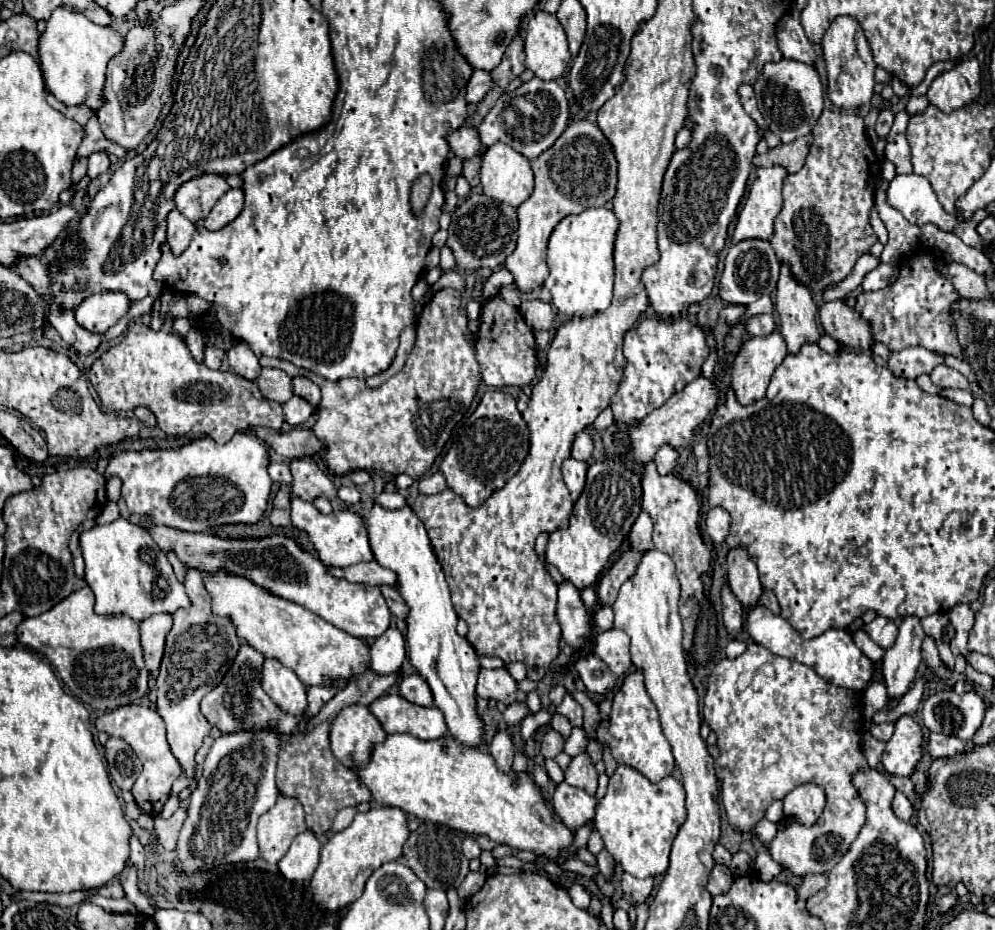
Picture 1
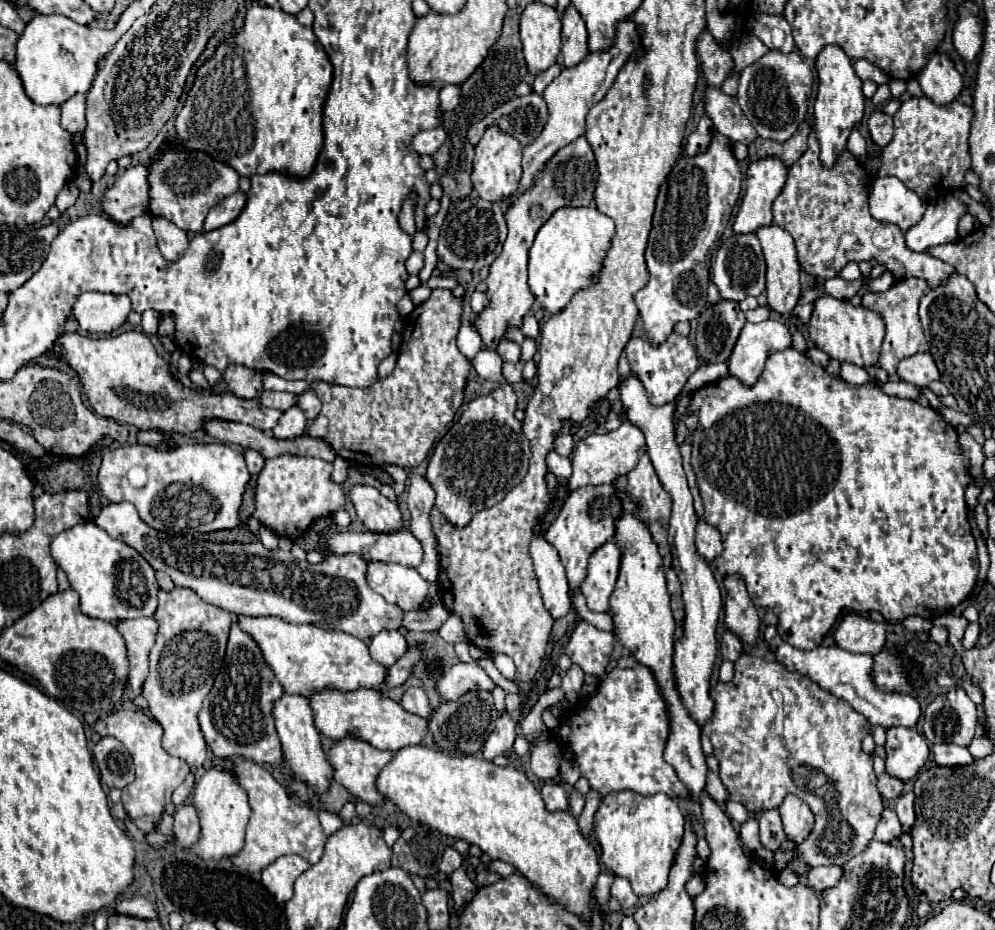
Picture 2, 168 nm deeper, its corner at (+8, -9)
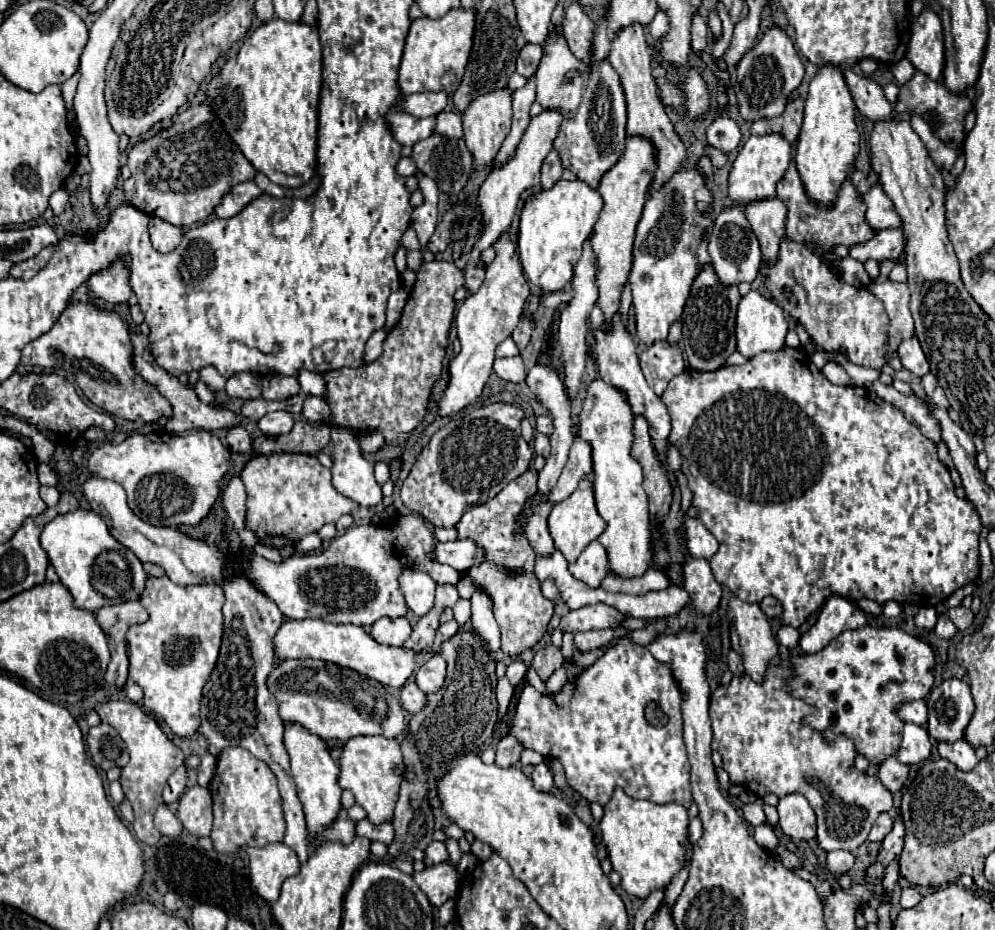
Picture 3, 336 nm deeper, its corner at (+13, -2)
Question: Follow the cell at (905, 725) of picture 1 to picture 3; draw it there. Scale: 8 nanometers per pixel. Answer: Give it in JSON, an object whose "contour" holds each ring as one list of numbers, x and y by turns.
{"contour":[[904,723,902,743,894,757,904,765,914,765,914,763,926,761,930,757,930,753,932,753,932,743,930,743,928,731,920,725]]}

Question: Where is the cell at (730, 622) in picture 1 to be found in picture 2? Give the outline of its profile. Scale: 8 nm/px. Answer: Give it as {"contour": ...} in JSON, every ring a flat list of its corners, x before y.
{"contour":[[725,632,723,640,721,640,721,654,723,654,723,658,729,660,729,662,737,662,737,658,741,656,741,650,743,650,741,640,735,634]]}

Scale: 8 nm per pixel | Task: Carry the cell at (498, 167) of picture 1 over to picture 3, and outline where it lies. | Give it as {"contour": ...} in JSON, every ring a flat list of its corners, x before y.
{"contour":[[500,89,488,95,480,95,470,103,470,107,464,111,464,141,468,151,472,153,476,161,476,171,482,171,484,167,492,165,504,139,510,133,512,123,512,95,508,89]]}

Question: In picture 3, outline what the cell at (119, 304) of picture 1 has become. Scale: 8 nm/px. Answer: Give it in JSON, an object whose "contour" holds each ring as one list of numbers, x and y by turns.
{"contour":[[114,263,112,267,108,267,108,271,92,275,86,281,86,287,90,297,104,299,112,305,126,303,132,295,132,289,128,285,128,267,124,267,124,263]]}

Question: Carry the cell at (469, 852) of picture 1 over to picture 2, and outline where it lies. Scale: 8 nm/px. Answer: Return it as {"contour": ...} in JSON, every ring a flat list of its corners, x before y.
{"contour":[[445,848,445,854,443,854,441,862,439,862,439,870,441,870,443,874,451,874,451,872,455,872,457,868,461,868,461,864,463,864,461,854,459,854,457,850,453,850,453,848]]}

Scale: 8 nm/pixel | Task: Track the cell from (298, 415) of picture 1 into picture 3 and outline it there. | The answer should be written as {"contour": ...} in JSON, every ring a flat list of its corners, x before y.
{"contour":[[274,411,274,413,264,415,258,421,258,427,264,435,270,435,270,437,284,435,294,427,294,415,288,411]]}

